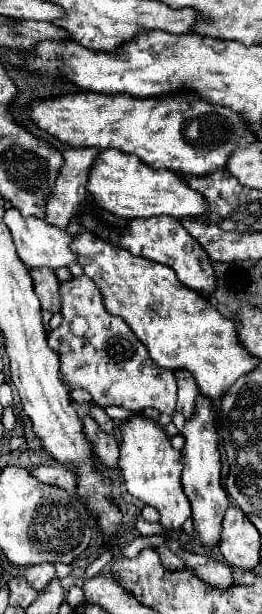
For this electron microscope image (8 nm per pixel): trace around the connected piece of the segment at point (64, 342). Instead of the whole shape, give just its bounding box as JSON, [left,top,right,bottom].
[47,275,177,415]

